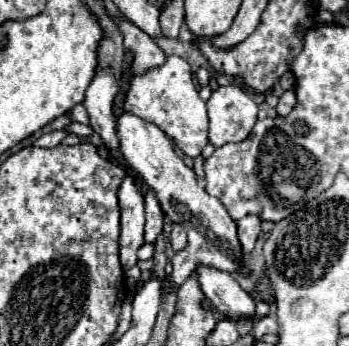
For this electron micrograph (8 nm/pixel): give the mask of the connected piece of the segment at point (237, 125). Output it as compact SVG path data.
M236 85L220 87L214 91L206 107L210 117L208 139L214 147L246 139L258 115L258 105L244 89Z

